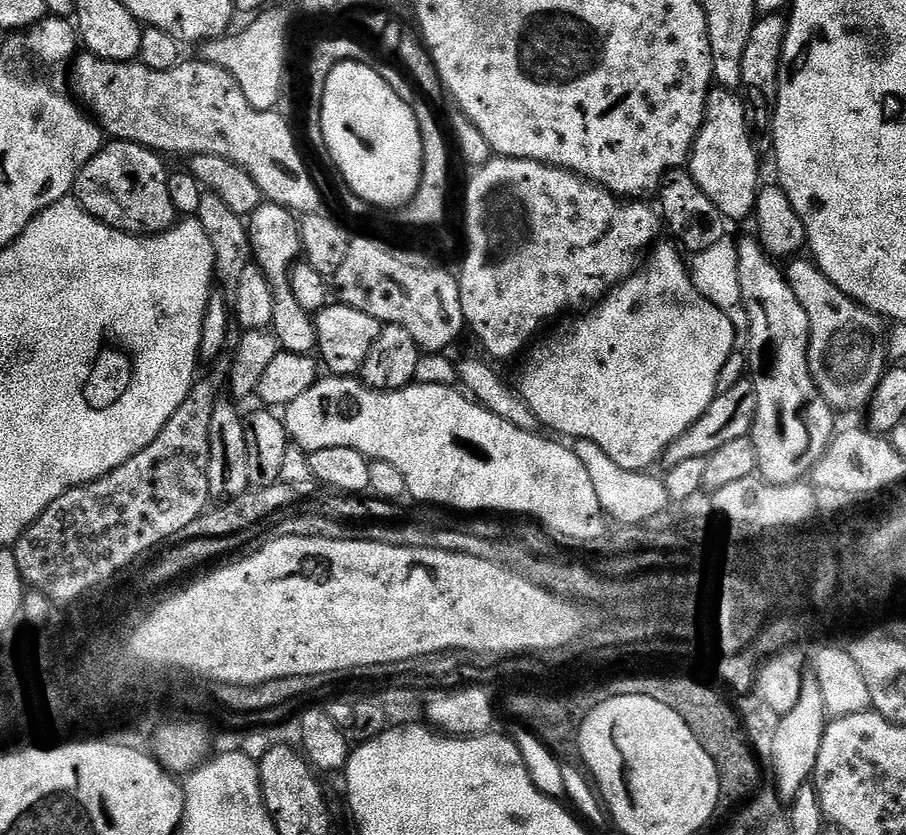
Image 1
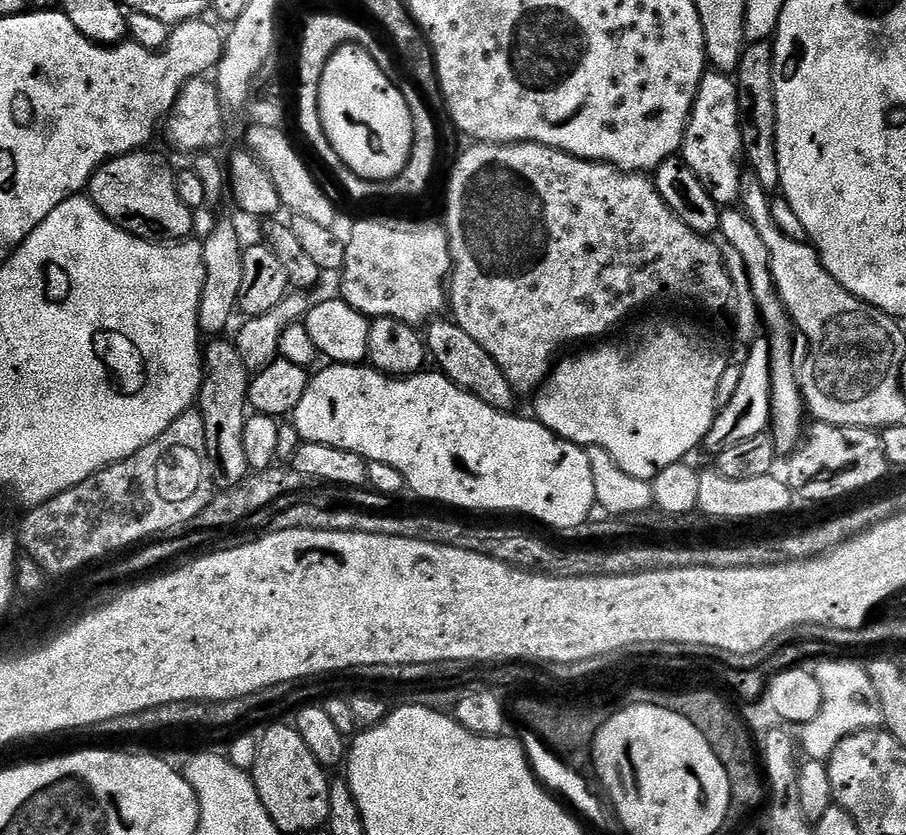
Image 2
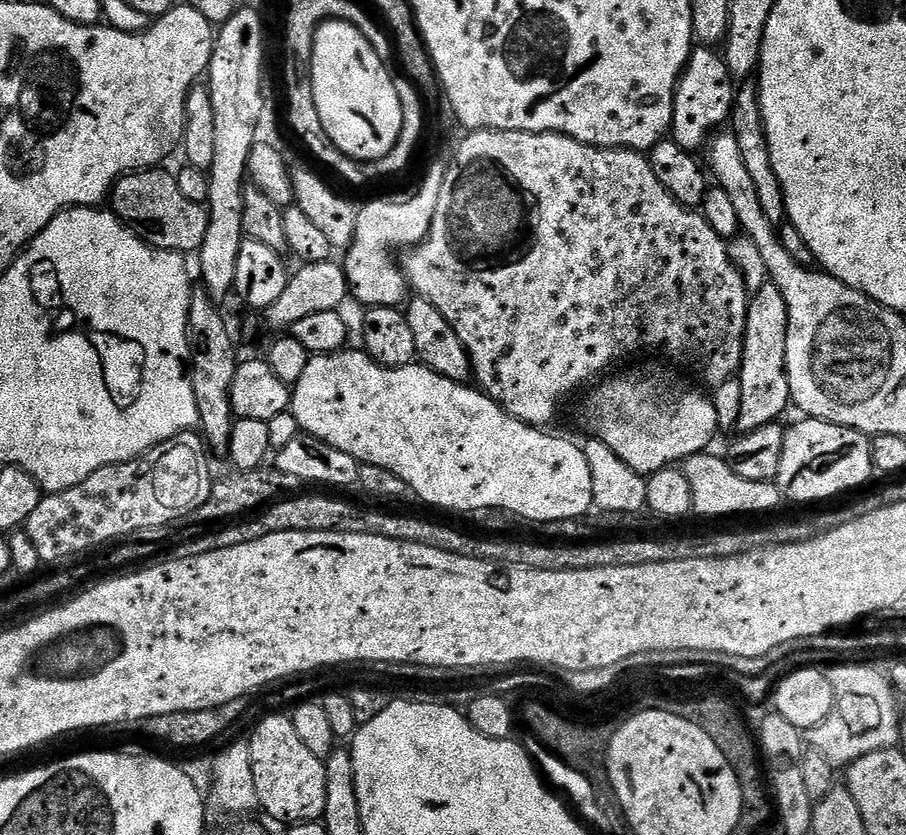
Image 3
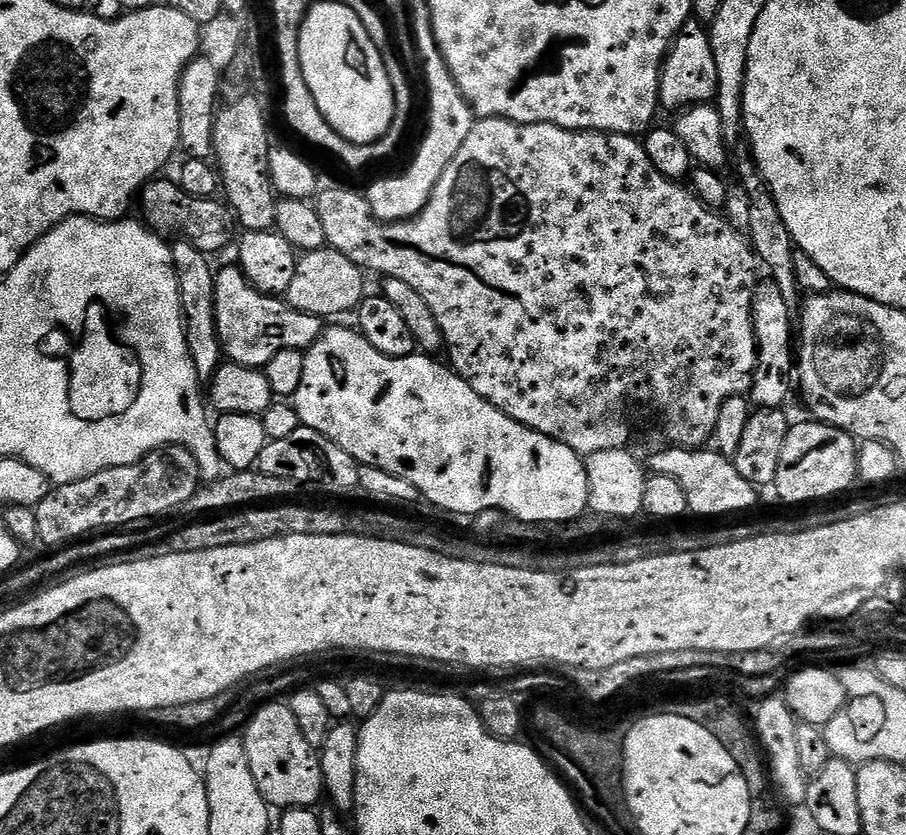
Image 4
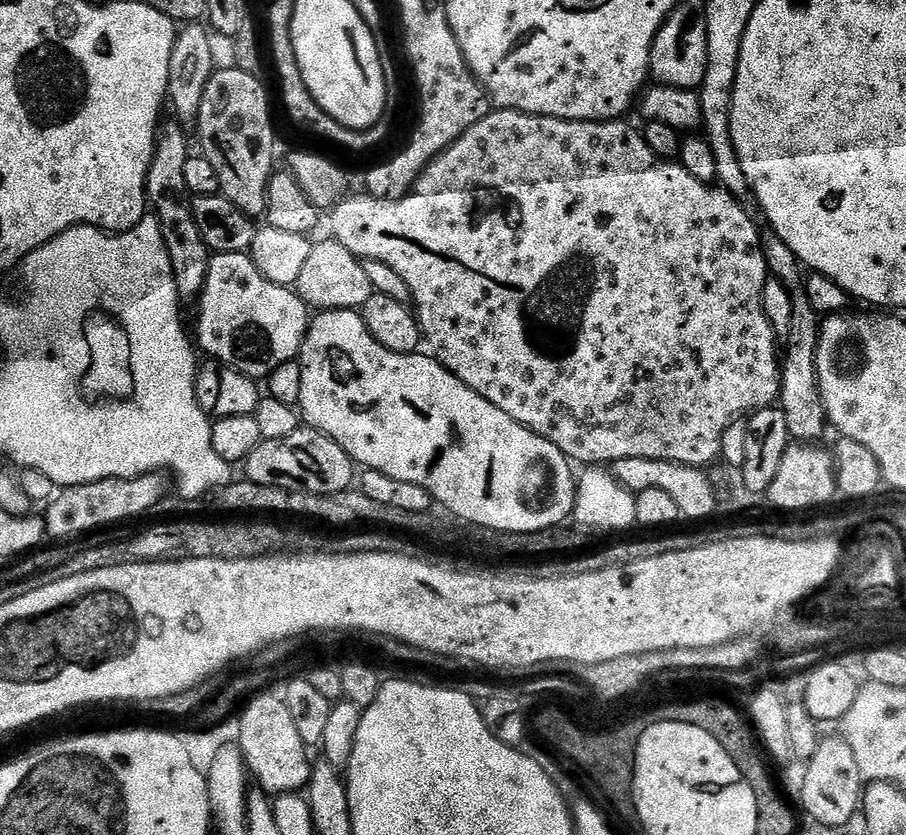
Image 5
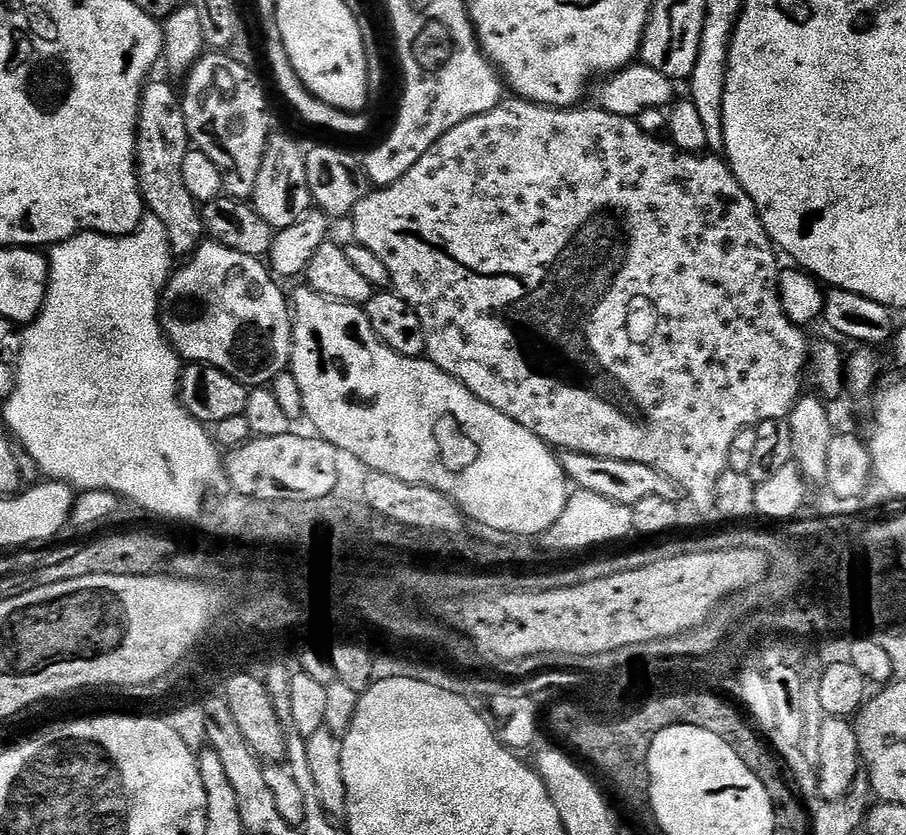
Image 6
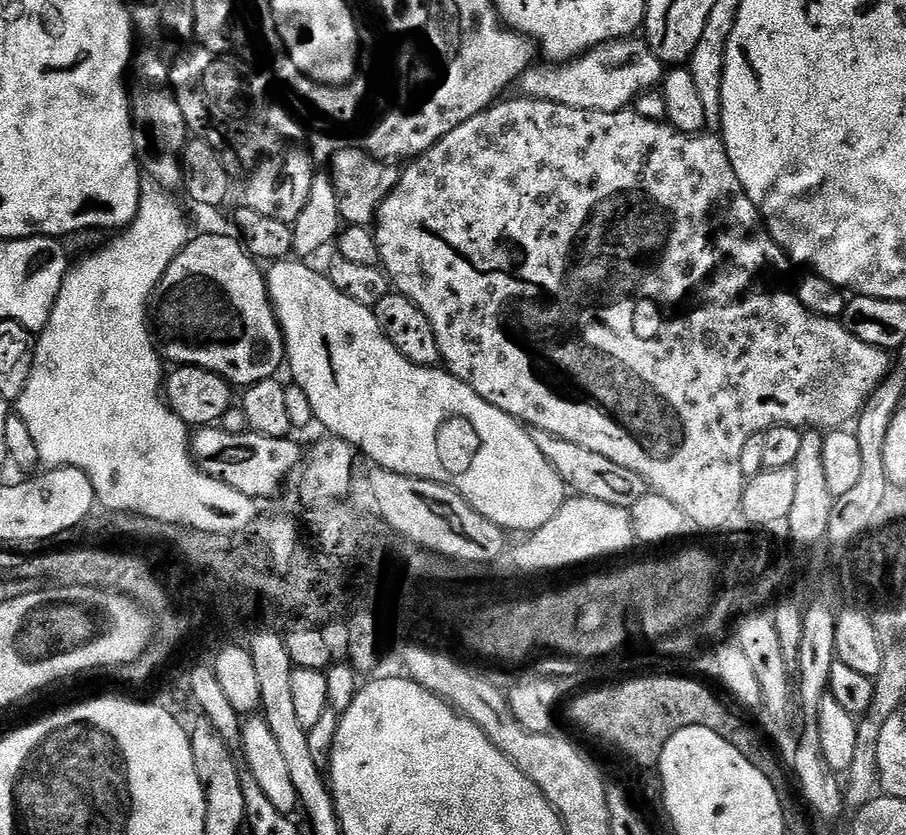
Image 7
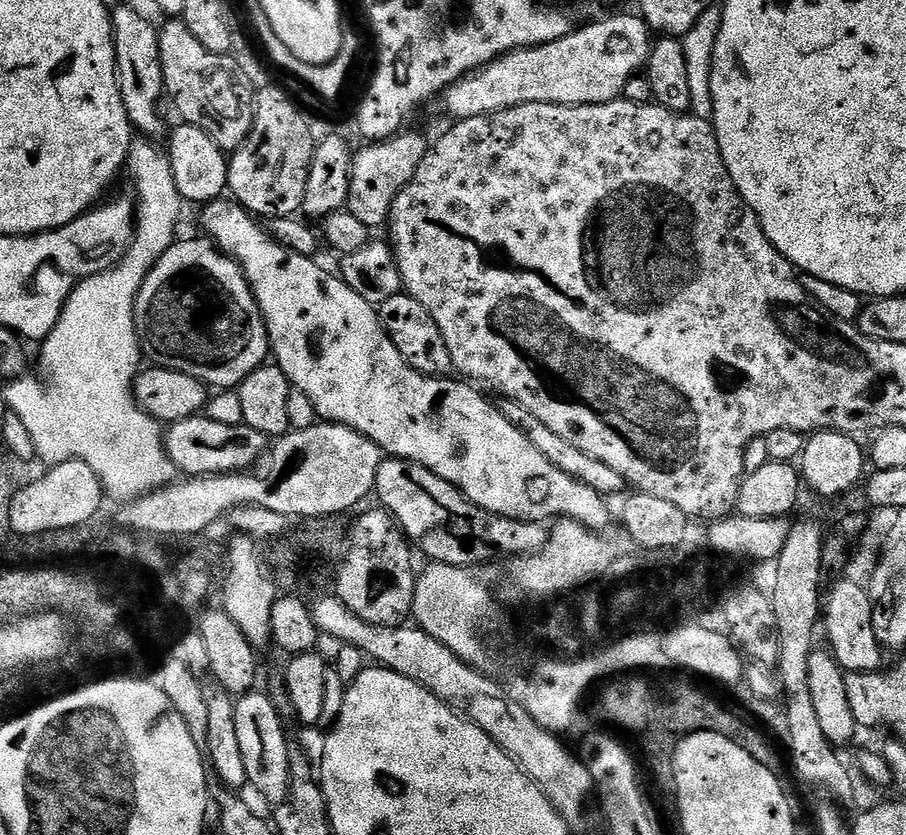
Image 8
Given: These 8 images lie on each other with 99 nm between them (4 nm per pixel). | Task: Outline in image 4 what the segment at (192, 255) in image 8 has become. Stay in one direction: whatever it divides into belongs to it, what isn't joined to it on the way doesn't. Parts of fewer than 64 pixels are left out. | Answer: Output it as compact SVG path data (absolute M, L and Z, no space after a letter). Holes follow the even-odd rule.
M239 267L220 268L216 273L216 329L223 355L233 364L264 369L283 348L307 350L322 331L322 320L291 308L279 296L267 296L249 284Z

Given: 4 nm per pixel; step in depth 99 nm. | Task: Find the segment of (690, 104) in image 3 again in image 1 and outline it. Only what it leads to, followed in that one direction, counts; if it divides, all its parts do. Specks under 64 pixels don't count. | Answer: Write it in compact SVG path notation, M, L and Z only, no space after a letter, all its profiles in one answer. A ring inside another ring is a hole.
M713 87L708 93L708 105L704 111L704 125L696 136L692 155L686 165L691 183L697 184L700 193L724 215L725 221L744 220L756 210L756 197L760 195L760 160L756 157L756 148L752 145L753 133L750 131L750 112L745 101L731 88Z

